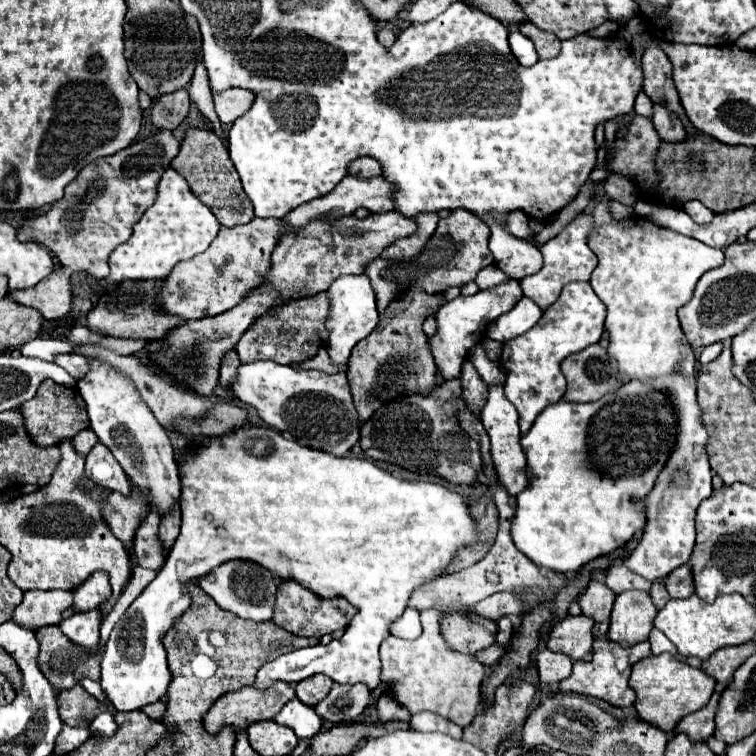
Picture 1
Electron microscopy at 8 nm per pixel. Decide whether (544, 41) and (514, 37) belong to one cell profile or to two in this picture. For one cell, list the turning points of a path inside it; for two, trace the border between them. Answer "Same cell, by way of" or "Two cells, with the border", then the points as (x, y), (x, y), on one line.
Two cells, with the border (519, 30), (521, 31), (521, 34), (524, 34), (525, 36), (527, 36), (528, 39), (532, 40), (532, 43), (535, 45), (538, 57), (540, 59)

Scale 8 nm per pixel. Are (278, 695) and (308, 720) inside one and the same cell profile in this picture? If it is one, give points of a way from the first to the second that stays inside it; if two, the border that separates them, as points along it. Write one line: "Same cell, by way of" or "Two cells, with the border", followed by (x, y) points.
Two cells, with the border (275, 719), (275, 716), (281, 711), (281, 708), (283, 708), (283, 706), (289, 700), (294, 700), (296, 697)

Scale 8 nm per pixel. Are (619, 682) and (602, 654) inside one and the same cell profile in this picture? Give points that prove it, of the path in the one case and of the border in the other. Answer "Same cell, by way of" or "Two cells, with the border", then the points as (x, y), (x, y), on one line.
Same cell, by way of (614, 675)

